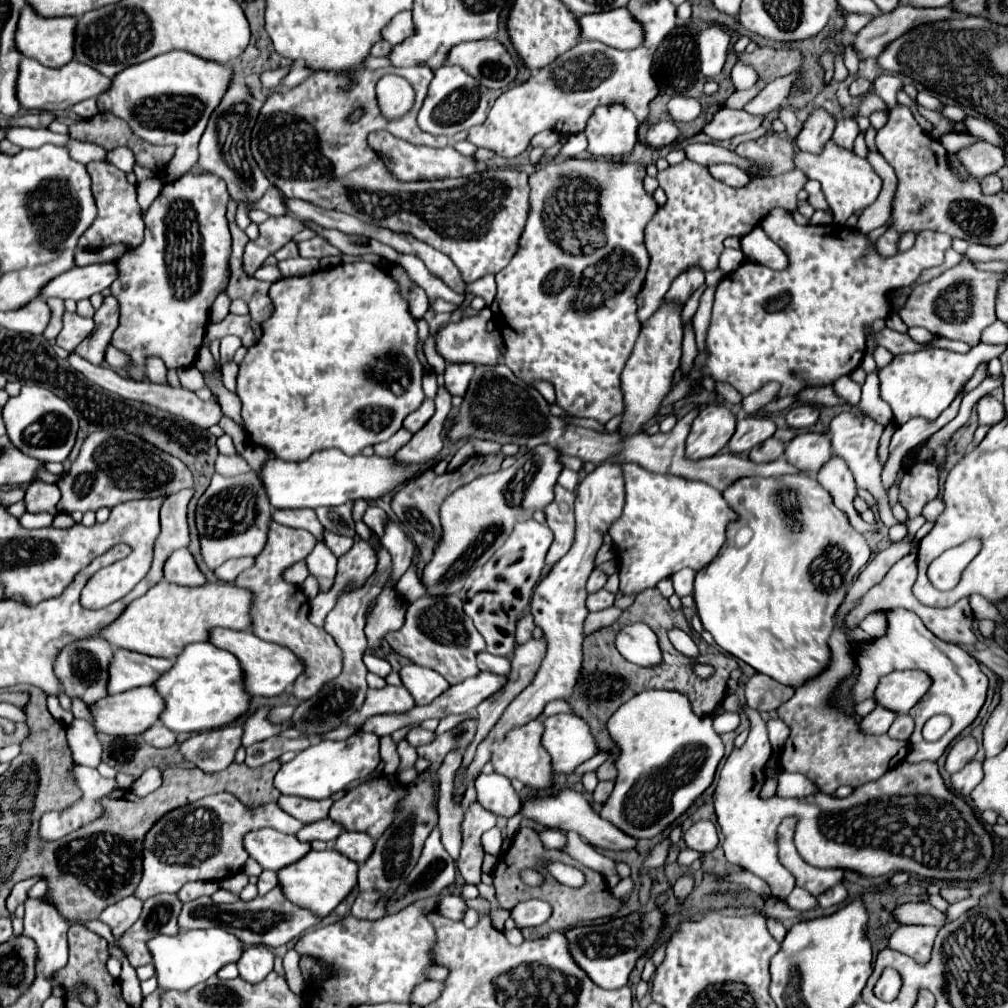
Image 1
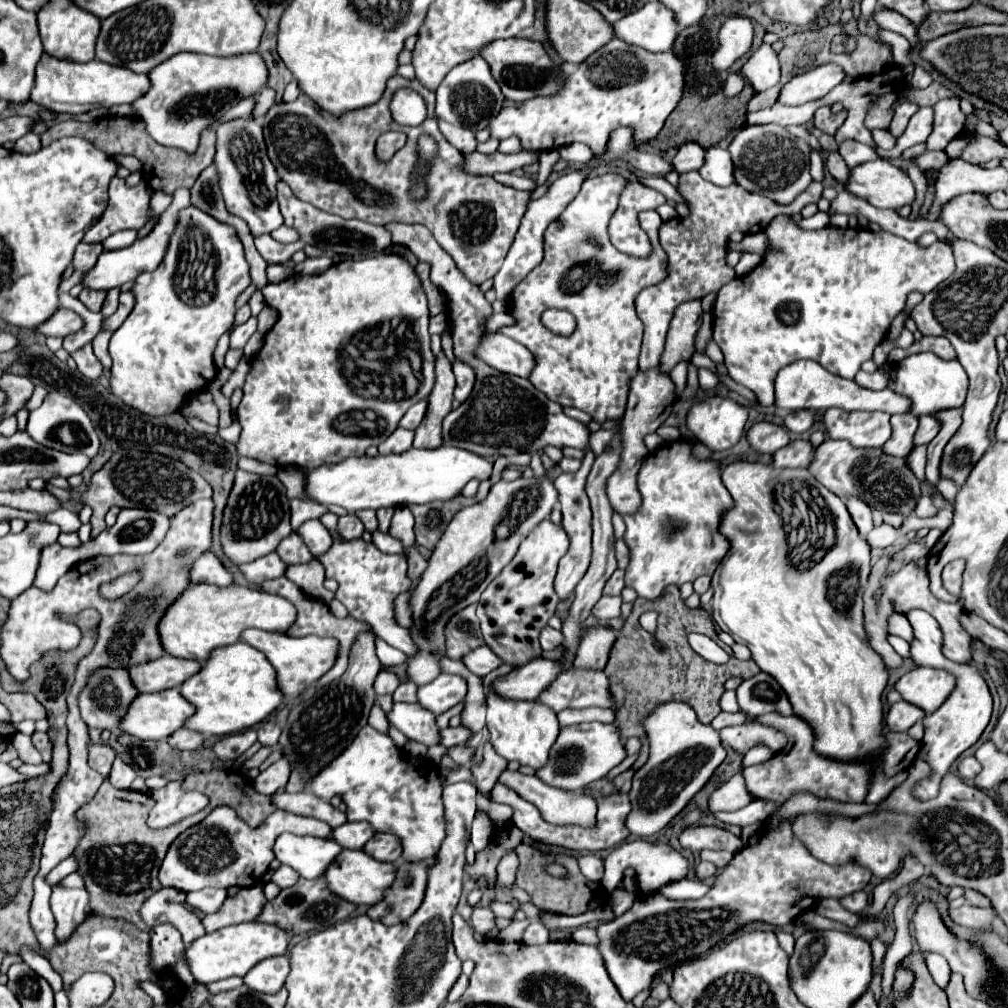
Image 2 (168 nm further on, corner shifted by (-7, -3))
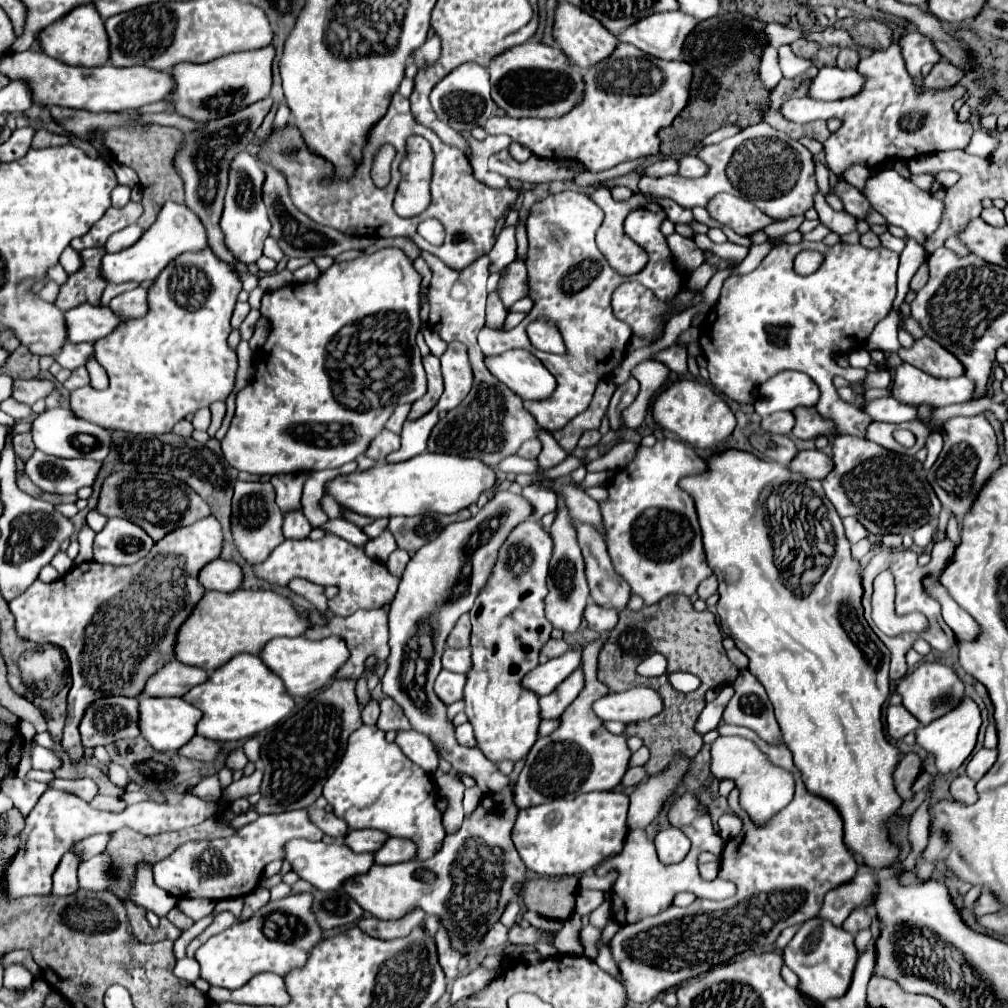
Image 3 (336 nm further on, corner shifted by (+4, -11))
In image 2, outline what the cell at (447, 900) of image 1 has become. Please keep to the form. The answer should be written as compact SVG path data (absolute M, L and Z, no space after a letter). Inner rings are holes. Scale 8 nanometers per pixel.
M476 906L472 910L472 924L474 924L474 930L480 932L480 934L486 934L494 928L494 914L490 908L484 908L484 906Z

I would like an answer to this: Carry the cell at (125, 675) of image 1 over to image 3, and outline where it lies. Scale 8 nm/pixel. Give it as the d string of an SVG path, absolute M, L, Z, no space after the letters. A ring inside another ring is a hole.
M179 660L165 664L151 680L143 694L147 696L185 696L193 686L203 684L209 674L203 668L187 666Z

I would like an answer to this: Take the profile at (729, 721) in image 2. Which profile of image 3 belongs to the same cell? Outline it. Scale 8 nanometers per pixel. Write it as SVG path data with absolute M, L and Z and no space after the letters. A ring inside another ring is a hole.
M721 724L717 730L721 736L743 736L743 738L755 742L757 748L767 756L767 760L771 764L791 772L795 778L795 798L791 800L791 804L787 808L783 808L783 812L779 812L779 816L775 816L775 820L771 820L771 824L767 824L767 828L755 828L755 824L743 812L743 808L739 808L737 788L731 790L729 806L731 806L733 814L737 814L741 818L743 830L727 842L725 850L721 854L719 878L735 880L737 894L733 898L727 898L721 902L697 898L687 908L671 906L665 912L661 912L659 916L651 916L647 920L641 920L639 924L629 924L629 926L619 928L619 932L611 940L611 952L613 952L613 958L615 958L623 978L625 978L623 986L627 988L627 998L633 1002L649 1002L649 1000L657 998L659 994L667 992L669 988L675 988L691 978L697 978L717 966L731 962L731 958L739 956L747 950L771 946L777 940L777 936L781 934L781 930L795 926L795 924L803 924L805 920L817 916L817 912L823 906L825 894L829 890L845 884L847 880L851 880L857 872L857 862L855 862L853 854L847 850L847 846L843 844L843 820L841 820L839 812L827 800L805 792L805 784L801 780L799 770L795 768L795 764L791 760L791 752L787 750L787 746L775 748L773 744L767 744L751 728L745 728L745 726Z

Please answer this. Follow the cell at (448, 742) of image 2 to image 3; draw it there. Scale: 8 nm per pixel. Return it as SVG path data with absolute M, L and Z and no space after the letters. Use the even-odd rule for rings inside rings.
M465 722L463 726L457 726L457 732L455 734L457 734L459 744L463 744L463 746L475 746L477 744L475 734L473 734L473 728L471 728L469 722Z

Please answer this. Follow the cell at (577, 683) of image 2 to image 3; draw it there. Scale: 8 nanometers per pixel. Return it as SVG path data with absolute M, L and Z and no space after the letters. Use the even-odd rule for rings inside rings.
M649 686L631 688L621 694L611 694L593 704L601 720L619 720L623 724L649 720L663 712L663 698Z

